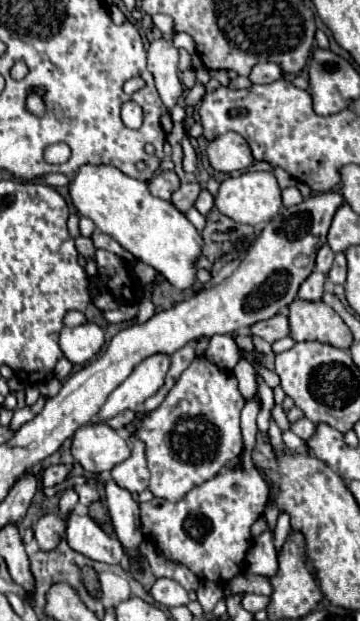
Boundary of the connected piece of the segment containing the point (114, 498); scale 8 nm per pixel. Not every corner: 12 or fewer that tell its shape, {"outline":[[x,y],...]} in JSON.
{"outline":[[113,478],[105,498],[115,534],[133,556],[143,540],[139,504]]}

